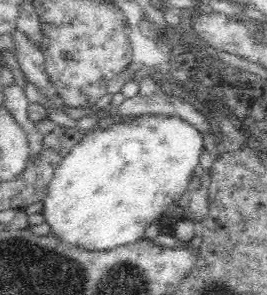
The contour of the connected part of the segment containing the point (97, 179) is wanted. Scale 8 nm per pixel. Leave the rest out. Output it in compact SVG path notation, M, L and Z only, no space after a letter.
M142 114L134 120L120 120L106 128L96 124L84 132L82 139L56 167L43 200L46 223L56 236L84 248L102 250L132 244L190 189L194 168L200 164L205 145L205 135L198 130L195 121L178 115Z

